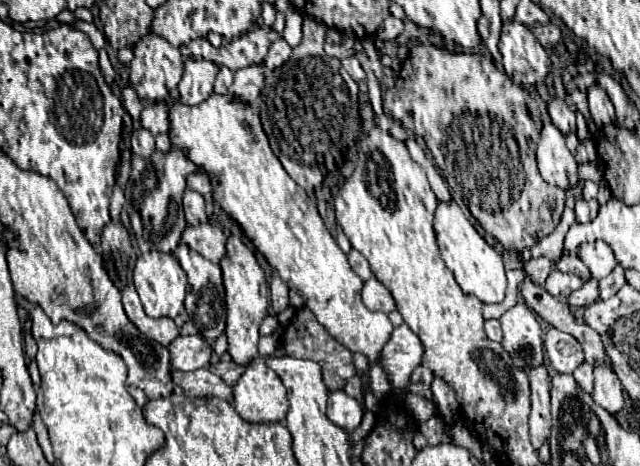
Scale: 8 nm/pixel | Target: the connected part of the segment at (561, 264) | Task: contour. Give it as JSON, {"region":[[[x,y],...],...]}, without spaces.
{"region":[[[563,254],[560,261],[554,263],[554,267],[558,271],[564,271],[564,273],[576,273],[576,275],[586,275],[588,277],[588,271],[586,271],[584,263],[577,255]]]}

